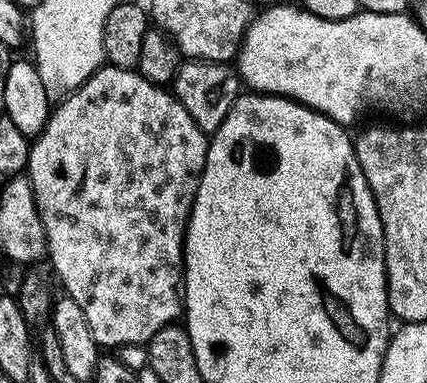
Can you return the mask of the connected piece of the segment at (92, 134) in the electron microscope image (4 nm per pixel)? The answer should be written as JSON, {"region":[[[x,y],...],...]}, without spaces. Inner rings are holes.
{"region":[[[104,66],[97,69],[76,92],[62,97],[59,104],[50,109],[43,128],[30,141],[25,176],[31,182],[35,205],[43,220],[46,236],[46,255],[51,258],[50,267],[63,283],[63,288],[73,302],[84,311],[85,321],[100,349],[118,350],[124,344],[142,344],[153,338],[163,328],[178,321],[181,316],[181,281],[183,278],[183,235],[187,232],[187,220],[195,198],[153,198],[153,132],[159,124],[159,104],[176,104],[179,99],[166,87],[149,82],[138,70]]]}

